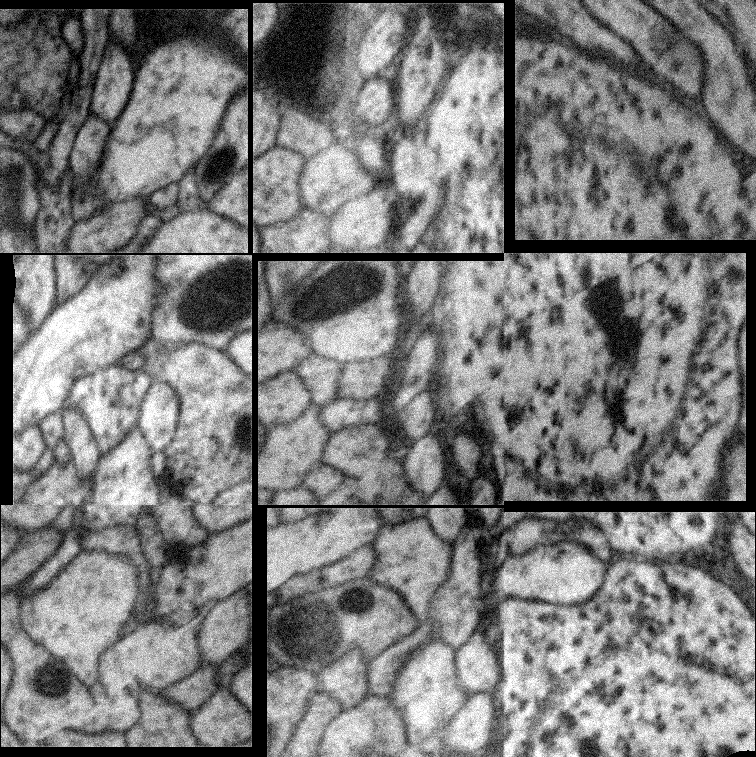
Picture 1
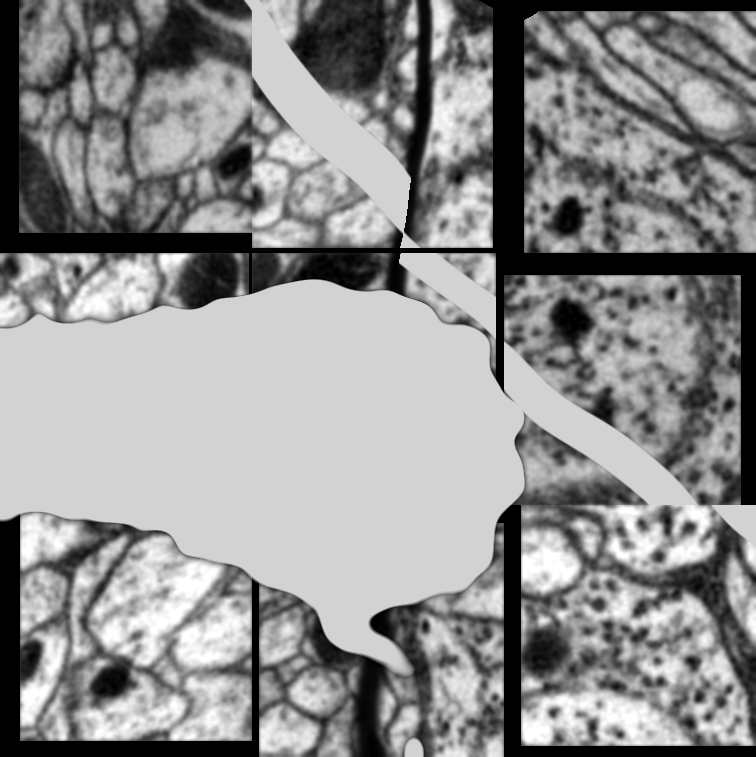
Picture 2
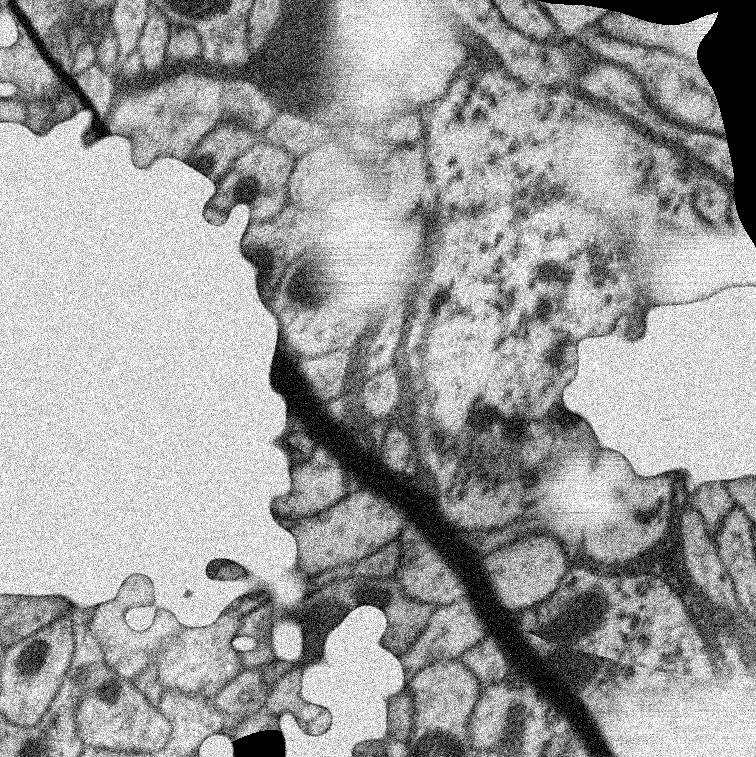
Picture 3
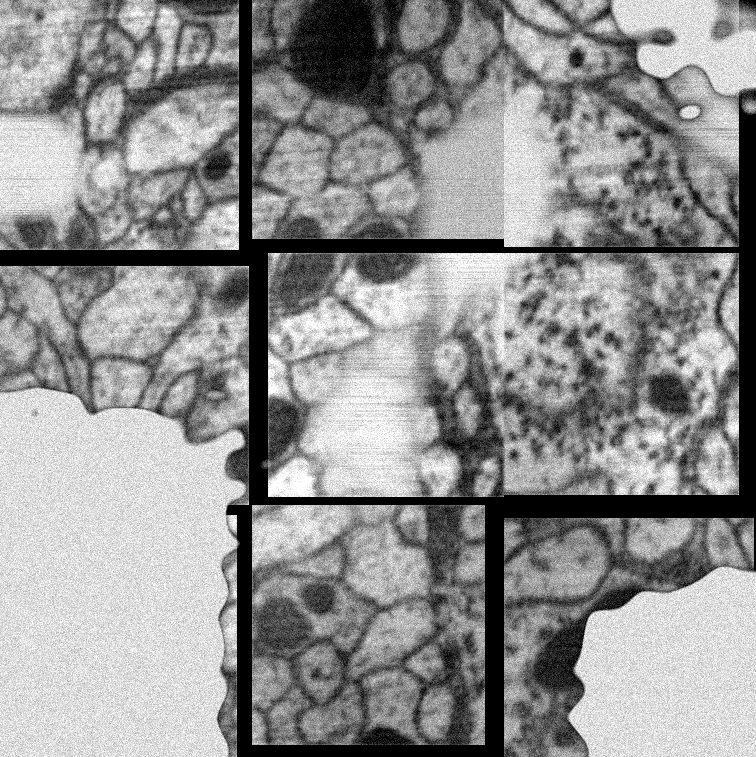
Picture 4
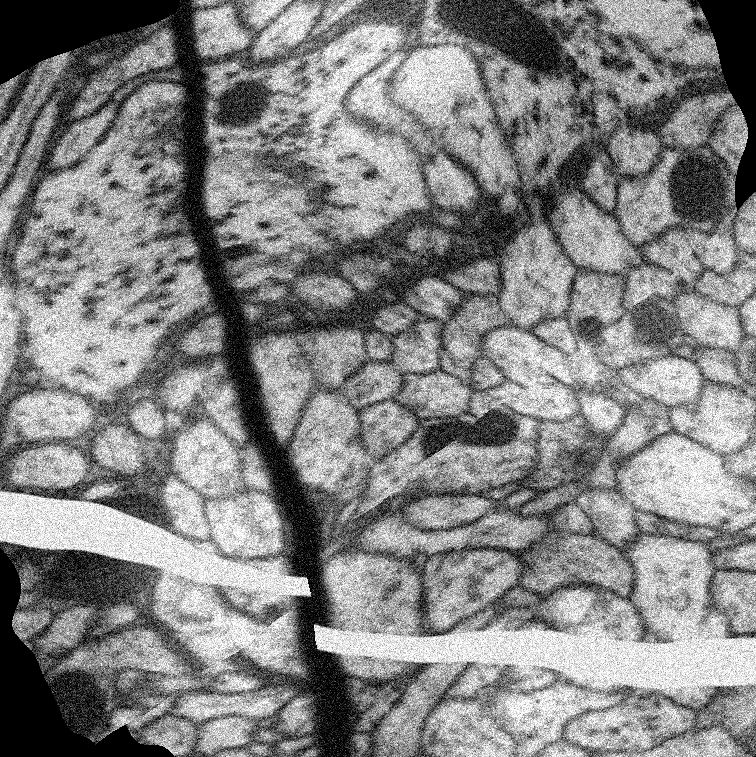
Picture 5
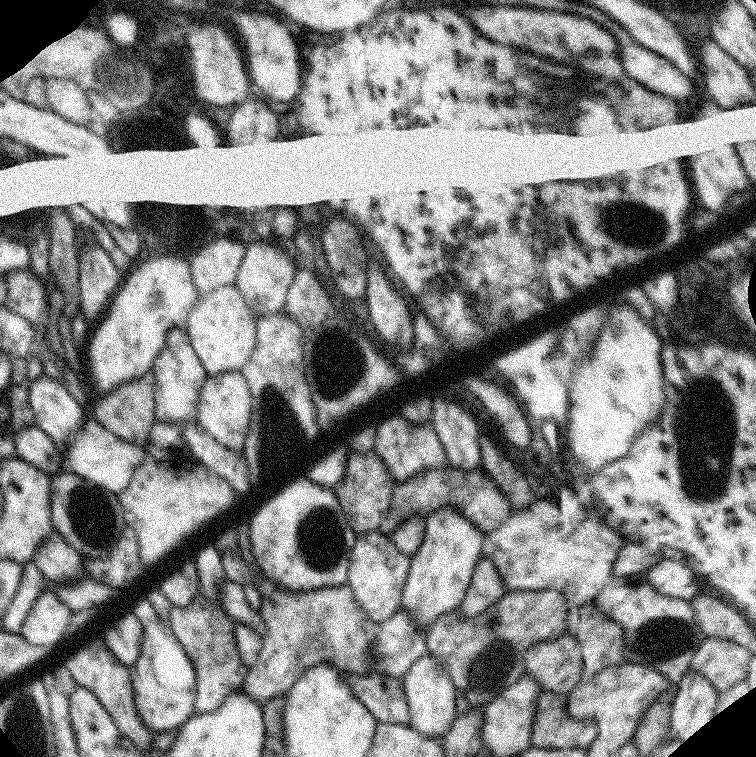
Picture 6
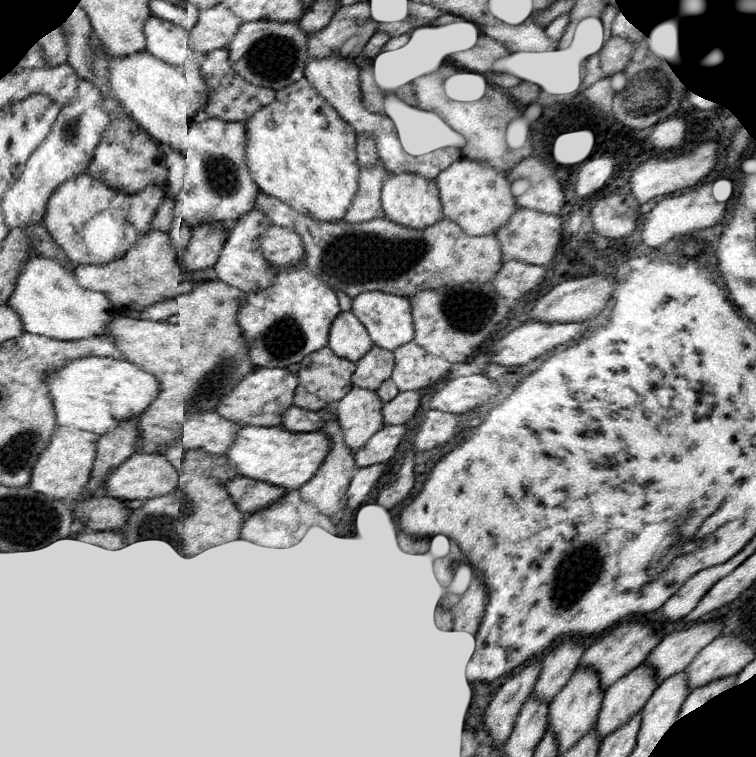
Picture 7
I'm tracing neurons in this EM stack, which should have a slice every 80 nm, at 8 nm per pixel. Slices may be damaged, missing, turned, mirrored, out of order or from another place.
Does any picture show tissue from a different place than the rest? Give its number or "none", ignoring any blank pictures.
none

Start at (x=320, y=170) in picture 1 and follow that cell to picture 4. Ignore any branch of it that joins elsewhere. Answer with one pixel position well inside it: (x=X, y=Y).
(x=374, y=151)

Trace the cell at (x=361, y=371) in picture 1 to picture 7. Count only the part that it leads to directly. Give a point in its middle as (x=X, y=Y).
(x=415, y=368)

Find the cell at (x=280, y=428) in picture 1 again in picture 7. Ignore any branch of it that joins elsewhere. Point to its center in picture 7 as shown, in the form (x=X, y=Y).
(x=325, y=376)

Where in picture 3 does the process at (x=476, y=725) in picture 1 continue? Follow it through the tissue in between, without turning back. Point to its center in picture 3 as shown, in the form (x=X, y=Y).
(x=490, y=722)

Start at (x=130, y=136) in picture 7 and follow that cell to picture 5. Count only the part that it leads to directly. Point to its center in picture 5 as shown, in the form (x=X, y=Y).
(x=527, y=673)

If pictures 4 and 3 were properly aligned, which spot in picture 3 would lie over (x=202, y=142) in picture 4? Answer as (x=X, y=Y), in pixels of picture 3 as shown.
(x=181, y=151)

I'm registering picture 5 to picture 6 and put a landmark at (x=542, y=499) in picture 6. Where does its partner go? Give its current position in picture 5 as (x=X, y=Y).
(x=488, y=245)

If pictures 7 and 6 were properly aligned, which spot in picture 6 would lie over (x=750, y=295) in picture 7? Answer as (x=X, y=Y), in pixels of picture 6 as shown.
(x=353, y=7)

